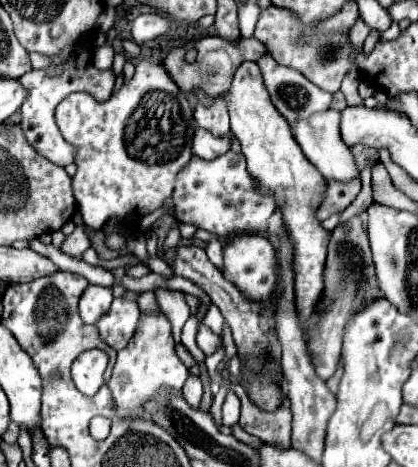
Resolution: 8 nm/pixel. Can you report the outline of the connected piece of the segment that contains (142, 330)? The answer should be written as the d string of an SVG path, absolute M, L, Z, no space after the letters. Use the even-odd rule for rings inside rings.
M159 310L157 314L141 312L139 326L135 328L135 334L131 342L117 352L117 364L113 368L113 376L107 382L107 386L113 392L113 400L117 404L117 412L123 418L141 416L151 420L151 414L143 410L143 404L159 390L159 388L171 388L179 390L183 388L187 380L187 368L179 360L175 352L175 340L171 334L171 322L167 316Z

